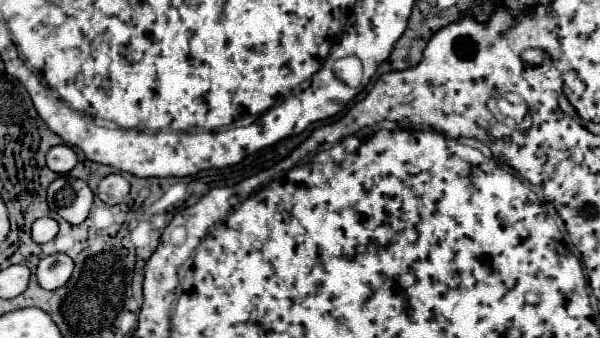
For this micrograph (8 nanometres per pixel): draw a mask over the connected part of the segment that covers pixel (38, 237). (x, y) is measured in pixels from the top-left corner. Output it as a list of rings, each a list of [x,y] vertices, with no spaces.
[[[43,217],[33,223],[33,239],[37,243],[49,243],[57,233],[59,233],[59,225],[51,217]]]

